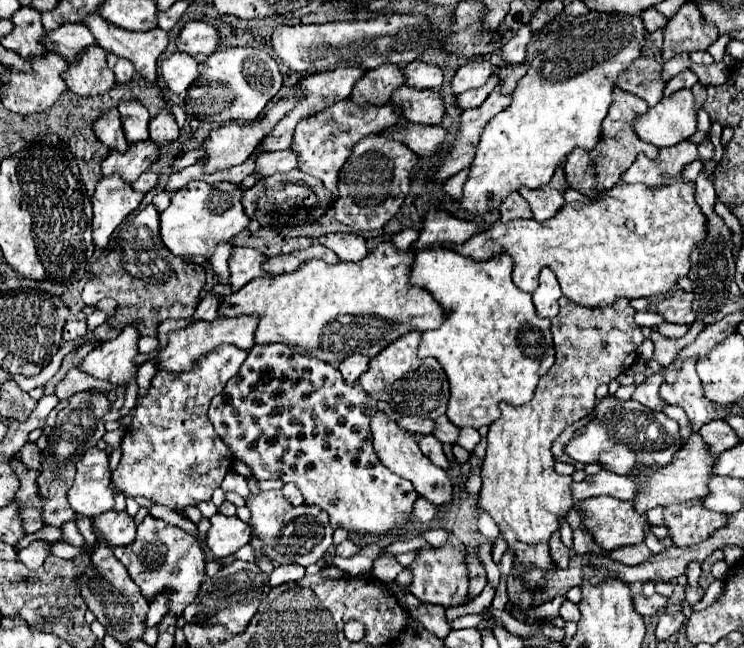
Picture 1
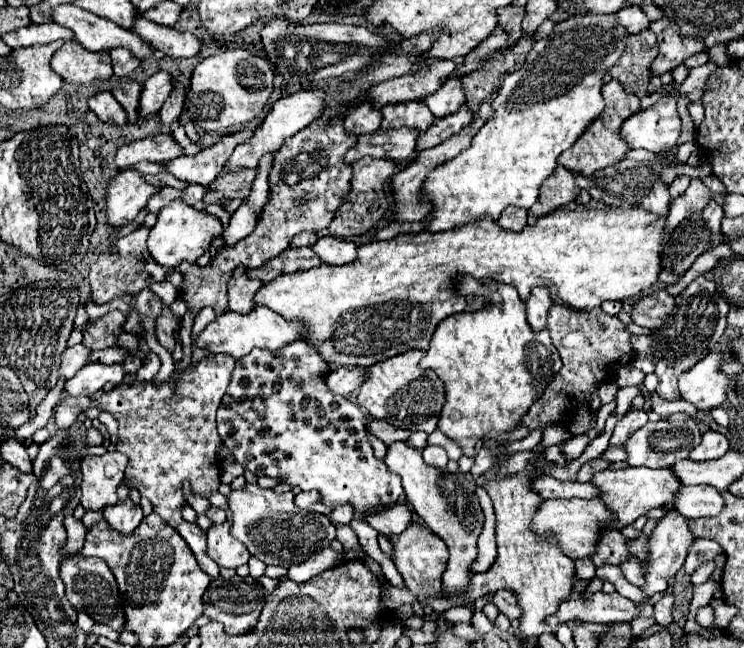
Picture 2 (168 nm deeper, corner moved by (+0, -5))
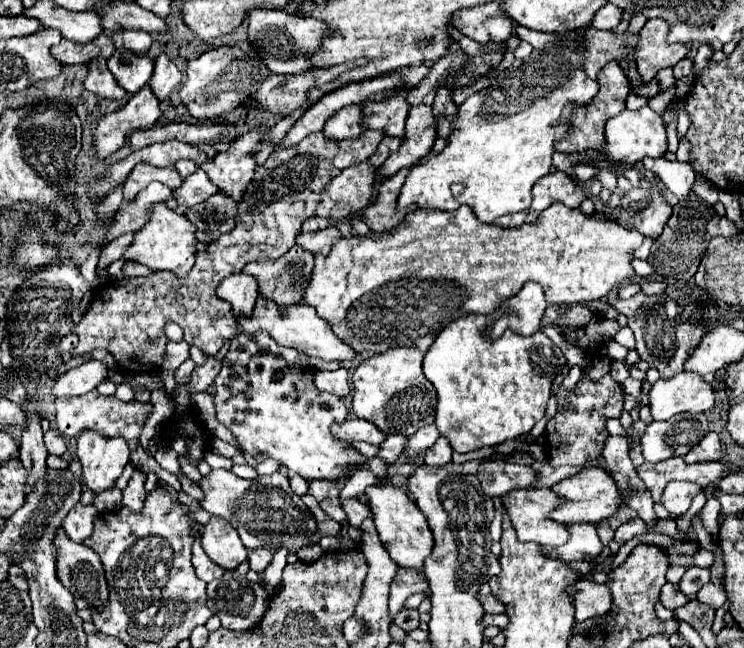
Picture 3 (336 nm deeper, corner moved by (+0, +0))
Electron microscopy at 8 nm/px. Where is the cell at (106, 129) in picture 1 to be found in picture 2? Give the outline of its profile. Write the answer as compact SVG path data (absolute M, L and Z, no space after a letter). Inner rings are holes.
M109 91L97 93L89 99L89 109L105 123L113 123L115 127L125 127L127 125L127 115L123 107L115 101L115 97Z

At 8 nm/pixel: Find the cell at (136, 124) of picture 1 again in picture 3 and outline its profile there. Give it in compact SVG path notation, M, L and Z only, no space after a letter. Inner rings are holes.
M115 52L109 60L109 70L113 72L117 84L129 94L139 92L153 74L153 60L147 54L125 54Z

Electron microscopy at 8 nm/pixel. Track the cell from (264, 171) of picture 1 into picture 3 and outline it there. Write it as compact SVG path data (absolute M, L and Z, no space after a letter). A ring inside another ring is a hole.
M199 168L195 174L187 176L183 180L183 184L179 188L173 188L173 198L177 200L179 206L195 206L199 202L205 202L209 196L217 194L215 186L211 186L211 180L207 178L207 174L203 174L203 170Z

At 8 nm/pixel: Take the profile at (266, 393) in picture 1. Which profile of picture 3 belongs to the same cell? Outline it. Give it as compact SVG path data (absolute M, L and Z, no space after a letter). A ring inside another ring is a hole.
M259 330L259 332L255 332L255 334L239 332L239 334L231 340L229 352L227 352L227 356L223 358L223 368L221 368L219 376L215 378L215 410L217 410L217 420L219 420L221 424L225 424L225 426L235 434L239 446L241 446L245 452L249 452L249 454L253 454L253 456L259 454L259 452L267 452L273 460L277 460L279 464L283 464L285 468L297 472L297 474L303 476L303 478L309 478L309 480L335 480L335 478L339 478L339 480L343 480L343 470L341 470L343 466L347 466L349 462L365 462L365 466L361 466L361 468L367 468L367 470L379 474L379 482L381 482L381 484L387 482L389 478L385 476L385 472L389 470L389 466L387 466L383 460L379 460L379 458L365 458L365 456L361 456L357 450L349 448L349 444L345 444L345 442L335 442L335 438L331 438L331 430L329 430L331 424L333 424L333 422L343 422L343 420L347 418L347 408L345 408L345 404L341 402L341 398L331 396L331 392L321 392L321 390L317 390L315 384L313 384L313 374L315 374L315 368L309 364L309 356L307 356L307 354L299 354L297 350L279 346L265 330Z

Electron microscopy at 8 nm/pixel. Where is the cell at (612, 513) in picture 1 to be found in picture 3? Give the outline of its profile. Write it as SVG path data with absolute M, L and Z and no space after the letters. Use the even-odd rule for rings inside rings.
M531 488L531 490L511 490L511 494L503 494L501 502L511 518L511 524L517 532L517 538L521 542L537 542L541 546L561 546L567 542L567 526L559 522L551 522L549 514L551 510L559 508L561 502L557 494L553 494L549 488Z

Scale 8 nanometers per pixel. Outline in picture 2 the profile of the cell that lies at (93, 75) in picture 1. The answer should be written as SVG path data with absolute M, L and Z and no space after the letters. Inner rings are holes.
M77 41L63 43L63 47L53 55L51 67L63 77L63 81L77 85L107 81L113 75L109 53L91 53Z

